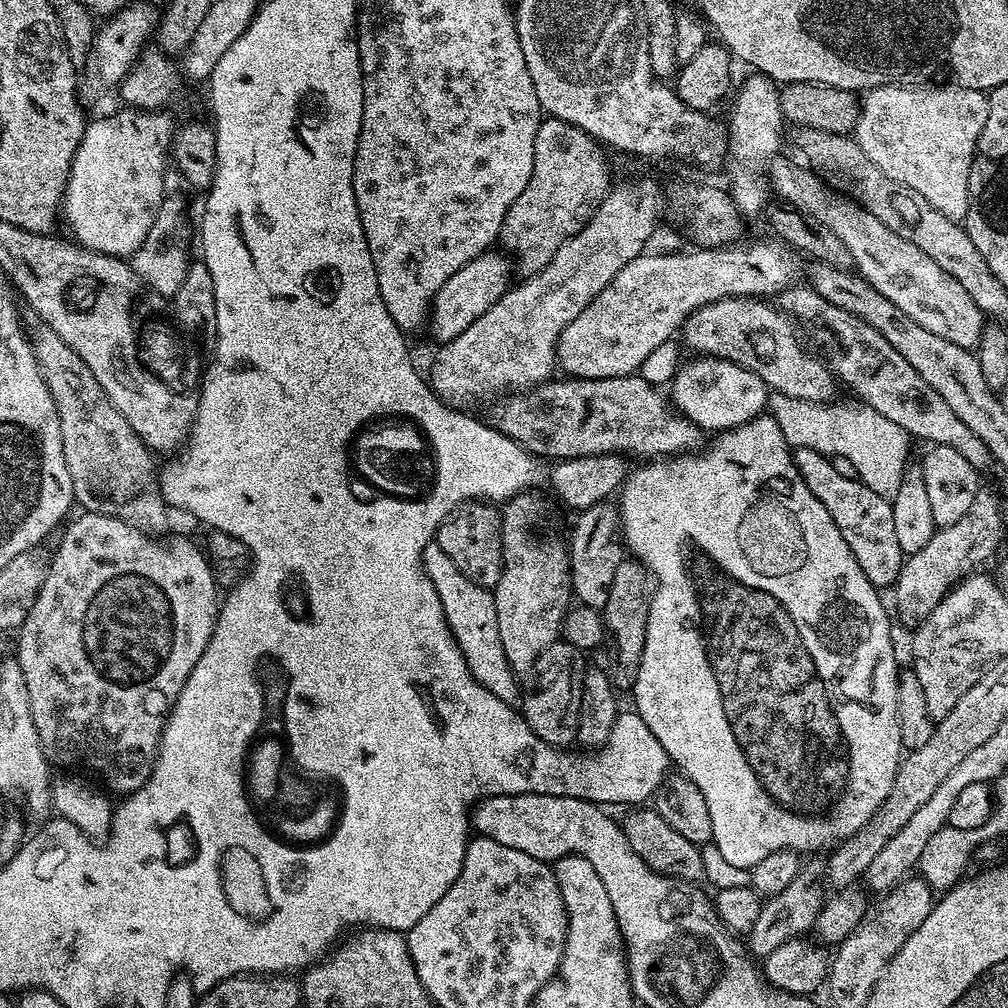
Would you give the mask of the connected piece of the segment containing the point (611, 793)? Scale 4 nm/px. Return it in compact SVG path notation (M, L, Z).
M635 710L619 713L609 740L595 754L584 754L588 756L576 756L571 760L567 751L541 744L534 733L528 735L528 752L532 752L532 760L540 760L536 752L544 752L544 768L548 768L544 776L548 776L548 784L556 784L556 776L564 772L564 788L556 788L556 796L573 796L601 806L643 805L655 797L670 772L670 761L662 742L654 738L650 726L646 726L646 722Z

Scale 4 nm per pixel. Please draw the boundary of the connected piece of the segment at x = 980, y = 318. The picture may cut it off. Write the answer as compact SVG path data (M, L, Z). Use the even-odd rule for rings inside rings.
M780 154L768 168L767 176L770 188L776 192L783 203L810 218L818 218L822 226L834 234L850 250L850 258L855 271L882 298L890 298L902 314L914 318L918 326L930 330L930 334L938 334L938 338L946 338L954 342L954 346L972 350L980 343L980 335L986 323L982 309L976 305L974 298L966 294L966 290L934 258L926 255L926 250L918 250L914 242L906 242L906 238L894 234L890 226L882 226L874 214L870 214L859 203L851 199L843 200L840 196L831 196L820 182L821 177L807 167L799 168L786 155ZM820 179L820 180L819 180ZM852 203L852 204L851 204Z

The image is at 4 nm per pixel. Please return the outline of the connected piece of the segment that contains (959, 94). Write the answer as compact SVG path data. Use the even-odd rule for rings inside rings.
M881 84L879 88L874 88L863 93L862 103L860 105L860 117L857 118L854 129L854 138L858 142L858 146L862 146L866 158L870 158L870 162L874 162L878 166L878 170L882 170L882 174L894 178L894 182L898 182L902 186L913 188L915 192L922 194L922 198L926 198L926 202L930 202L930 206L934 206L934 210L942 210L942 214L946 214L946 218L960 222L963 221L964 215L968 213L968 179L970 178L972 155L976 153L976 143L982 134L982 126L986 126L987 113L987 95L985 95L984 92L979 92L973 88Z

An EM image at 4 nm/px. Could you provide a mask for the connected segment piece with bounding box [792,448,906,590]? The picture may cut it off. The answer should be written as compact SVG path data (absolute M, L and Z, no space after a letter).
M797 448L792 453L792 461L796 464L802 482L826 506L834 526L846 538L846 546L854 554L858 566L862 566L862 574L878 590L891 589L899 578L905 562L902 546L898 546L898 537L894 531L894 510L892 501L887 496L874 494L870 486L866 486L858 478L845 478L834 470L831 459L822 455L818 450Z

